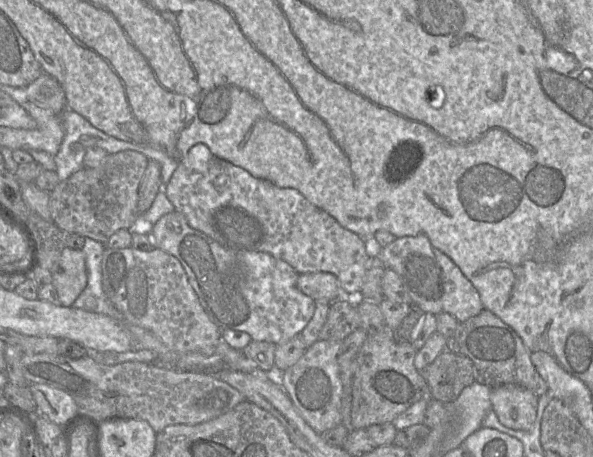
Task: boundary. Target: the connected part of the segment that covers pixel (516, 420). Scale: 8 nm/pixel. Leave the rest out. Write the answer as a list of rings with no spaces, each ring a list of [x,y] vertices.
[[[506,384],[491,389],[490,401],[502,425],[518,431],[533,427],[538,396],[532,391],[519,385]]]

